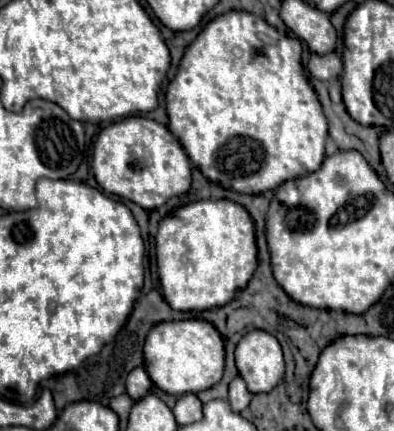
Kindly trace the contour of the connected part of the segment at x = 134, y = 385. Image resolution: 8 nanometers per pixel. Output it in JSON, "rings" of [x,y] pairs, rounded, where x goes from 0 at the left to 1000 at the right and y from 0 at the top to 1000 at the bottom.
{"rings":[[[348,852],[332,861],[332,870],[322,875],[322,916],[338,926],[338,930],[353,930],[363,926],[363,916],[378,912],[383,903],[383,879],[373,870],[373,861],[363,852]]]}

